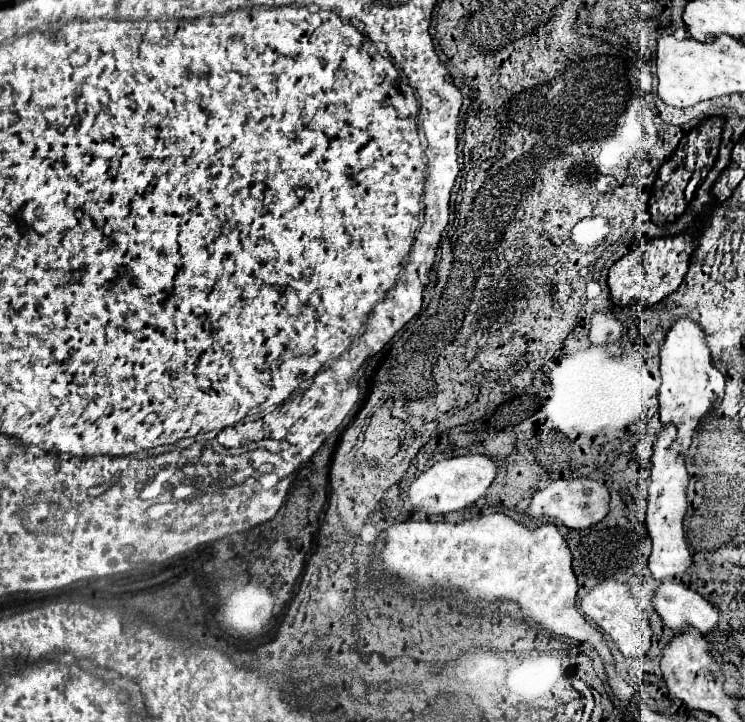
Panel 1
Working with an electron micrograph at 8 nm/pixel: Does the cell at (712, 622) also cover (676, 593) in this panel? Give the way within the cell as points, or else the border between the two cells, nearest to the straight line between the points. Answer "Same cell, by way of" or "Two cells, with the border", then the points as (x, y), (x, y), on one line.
Same cell, by way of (692, 610)

